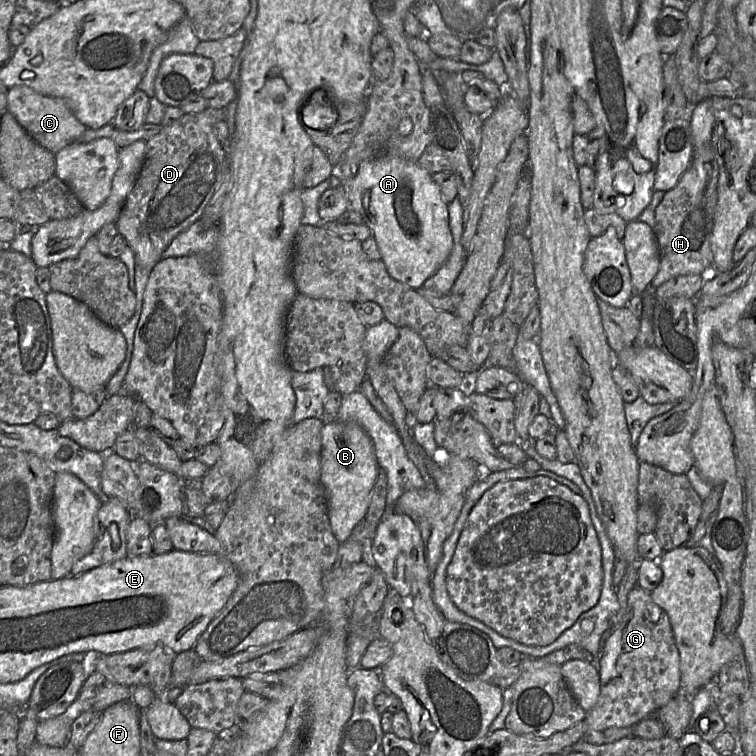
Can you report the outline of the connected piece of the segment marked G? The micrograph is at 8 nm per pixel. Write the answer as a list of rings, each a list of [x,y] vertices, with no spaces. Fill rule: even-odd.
[[[639,585],[629,592],[623,621],[606,640],[596,667],[600,694],[593,708],[586,712],[587,732],[633,727],[680,691],[679,654],[669,618]]]

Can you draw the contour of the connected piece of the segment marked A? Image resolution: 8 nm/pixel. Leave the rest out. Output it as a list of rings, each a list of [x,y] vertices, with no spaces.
[[[344,156],[340,163],[333,168],[333,175],[340,179],[340,186],[344,189],[349,206],[348,209],[354,209],[364,219],[365,224],[371,229],[372,234],[376,240],[381,260],[385,264],[388,274],[396,281],[408,285],[410,288],[416,290],[423,286],[424,282],[432,276],[441,265],[449,258],[453,248],[453,236],[449,226],[448,204],[442,198],[439,186],[432,179],[426,169],[421,167],[417,162],[409,161],[401,157],[383,157],[375,160],[368,161],[344,161]]]

